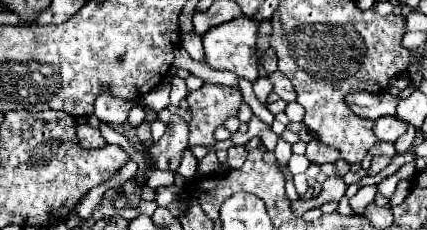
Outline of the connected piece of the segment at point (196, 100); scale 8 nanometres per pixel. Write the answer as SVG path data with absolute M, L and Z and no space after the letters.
M205 83L199 91L189 93L187 101L193 113L189 122L189 143L213 145L215 129L221 127L227 117L237 115L243 95L235 87Z

